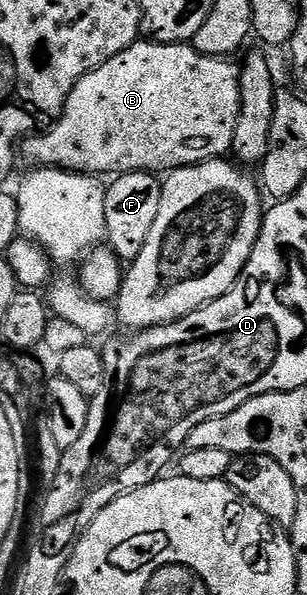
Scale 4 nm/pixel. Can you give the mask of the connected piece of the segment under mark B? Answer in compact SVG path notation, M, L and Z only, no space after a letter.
M138 40L119 52L119 56L111 56L107 64L83 76L83 80L71 88L71 96L67 96L61 113L63 121L54 122L40 136L24 139L19 146L20 157L26 158L33 168L50 166L94 176L134 174L136 170L172 172L180 166L220 158L233 149L241 103L240 79L238 63L229 58L200 54L189 44Z

